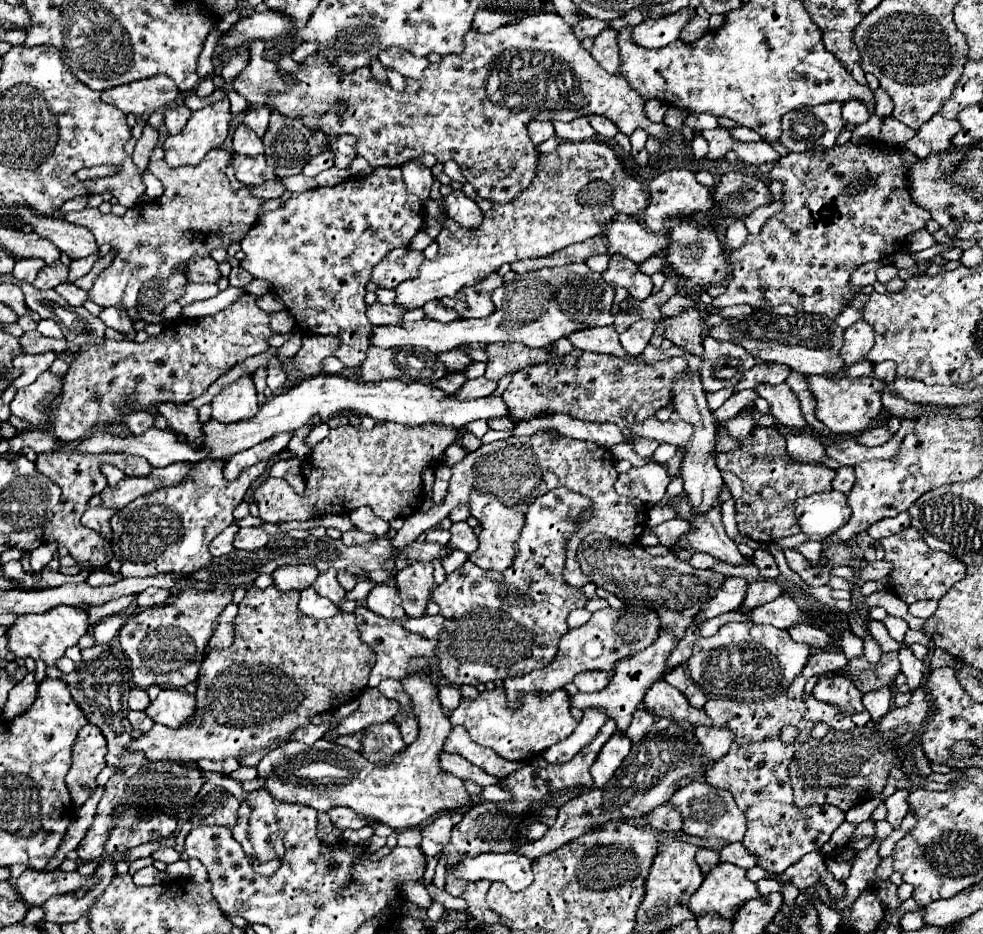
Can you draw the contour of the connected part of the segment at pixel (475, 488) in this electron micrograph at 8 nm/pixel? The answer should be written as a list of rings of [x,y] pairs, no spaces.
[[[547,430],[533,436],[509,436],[507,440],[483,444],[479,450],[469,452],[459,464],[451,466],[451,472],[453,476],[449,480],[445,500],[425,514],[405,518],[403,528],[393,538],[393,546],[397,550],[401,550],[403,544],[417,540],[421,532],[439,526],[439,522],[447,518],[453,508],[467,506],[471,516],[477,518],[482,528],[478,535],[479,548],[469,556],[469,560],[485,570],[505,570],[515,560],[515,542],[521,536],[529,504],[545,492],[563,486],[591,500],[591,510],[583,514],[579,528],[569,536],[565,550],[565,582],[579,588],[589,580],[579,568],[575,548],[578,548],[579,542],[589,532],[601,532],[611,540],[619,540],[621,544],[633,544],[647,528],[647,506],[635,498],[627,498],[615,492],[613,484],[619,478],[619,472],[615,470],[615,460],[611,452],[597,442],[575,440],[561,434],[551,438],[551,432]]]

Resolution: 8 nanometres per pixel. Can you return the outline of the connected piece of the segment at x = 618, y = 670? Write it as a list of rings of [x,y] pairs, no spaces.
[[[661,628],[657,640],[647,646],[643,652],[637,652],[633,656],[627,656],[623,660],[619,660],[613,668],[613,678],[609,680],[609,684],[599,690],[597,694],[581,694],[581,696],[573,696],[571,698],[571,706],[573,708],[597,708],[597,710],[605,710],[607,718],[615,720],[617,724],[617,732],[625,734],[627,726],[631,724],[633,712],[637,710],[637,704],[643,700],[643,692],[647,690],[647,684],[651,684],[651,680],[657,680],[665,668],[667,668],[667,658],[671,656],[673,648],[675,648],[677,640],[675,634],[669,628]]]

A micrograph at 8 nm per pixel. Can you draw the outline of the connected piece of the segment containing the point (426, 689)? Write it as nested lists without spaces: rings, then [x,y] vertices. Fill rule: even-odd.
[[[413,660],[409,668],[411,676],[403,680],[421,726],[419,736],[403,752],[395,754],[389,764],[369,762],[359,752],[327,740],[317,740],[311,746],[297,740],[287,740],[257,764],[257,778],[265,782],[261,788],[267,790],[277,802],[303,804],[317,812],[347,806],[363,818],[379,820],[381,824],[399,830],[421,826],[441,810],[467,806],[469,792],[463,788],[463,780],[445,772],[439,762],[443,744],[451,734],[451,724],[437,700],[437,688],[431,684],[425,670],[427,666],[423,666],[423,660]]]

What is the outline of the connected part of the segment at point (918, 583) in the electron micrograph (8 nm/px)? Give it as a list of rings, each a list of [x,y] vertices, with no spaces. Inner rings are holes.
[[[913,526],[905,528],[889,538],[881,538],[879,542],[885,548],[885,560],[893,562],[891,590],[907,604],[913,604],[923,598],[941,600],[947,594],[947,590],[965,576],[965,564],[961,560],[957,560],[955,556],[951,556],[947,552],[929,548],[927,542],[923,540],[923,536]]]

